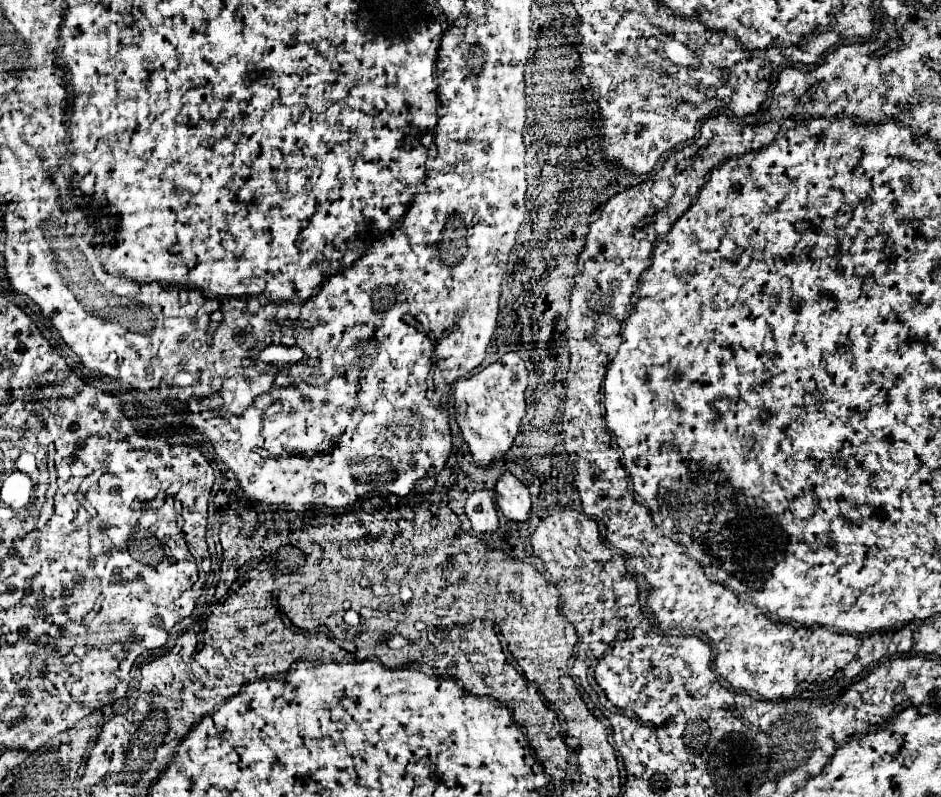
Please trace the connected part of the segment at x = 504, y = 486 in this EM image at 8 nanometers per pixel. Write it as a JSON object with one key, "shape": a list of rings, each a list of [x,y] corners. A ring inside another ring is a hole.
{"shape":[[[505,472],[495,486],[495,502],[505,514],[505,518],[513,522],[527,522],[531,514],[531,498],[529,490],[523,482],[519,482],[513,474]]]}

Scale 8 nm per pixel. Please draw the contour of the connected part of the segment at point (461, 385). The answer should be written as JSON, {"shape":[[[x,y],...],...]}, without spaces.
{"shape":[[[507,352],[497,362],[489,364],[471,378],[461,378],[453,386],[453,406],[455,418],[461,428],[463,440],[469,446],[473,462],[477,466],[491,466],[501,458],[511,446],[519,432],[521,420],[525,416],[525,388],[527,388],[527,368],[517,352]]]}

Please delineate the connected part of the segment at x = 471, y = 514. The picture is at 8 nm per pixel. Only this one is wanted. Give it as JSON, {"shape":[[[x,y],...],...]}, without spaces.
{"shape":[[[483,490],[483,492],[473,492],[465,504],[465,514],[471,520],[471,528],[475,532],[497,532],[499,528],[499,518],[497,518],[497,506],[493,502],[493,494]]]}

